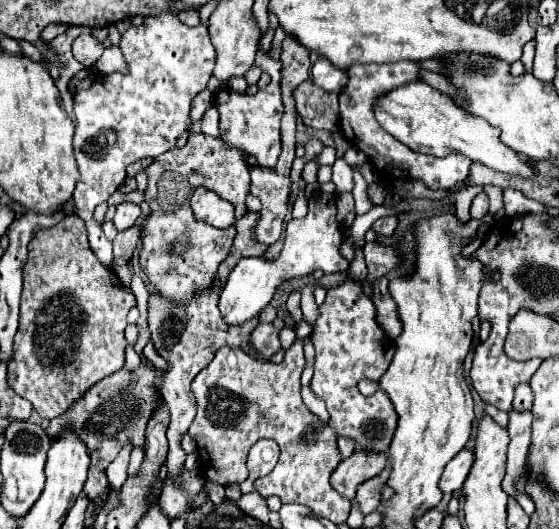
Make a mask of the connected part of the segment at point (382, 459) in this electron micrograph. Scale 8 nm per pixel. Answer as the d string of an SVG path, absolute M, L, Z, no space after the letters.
M354 451L352 457L340 461L336 471L330 477L330 485L346 499L354 499L354 493L360 483L378 475L386 467L386 455L378 453L360 453Z

